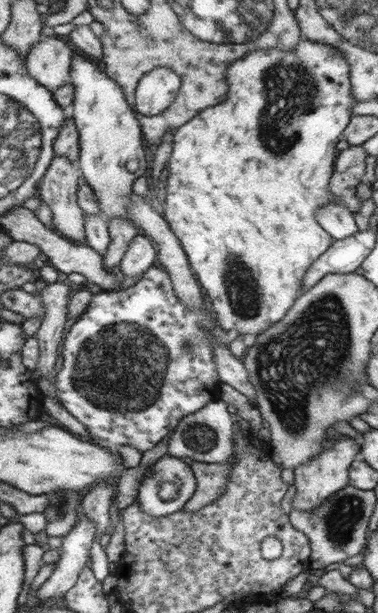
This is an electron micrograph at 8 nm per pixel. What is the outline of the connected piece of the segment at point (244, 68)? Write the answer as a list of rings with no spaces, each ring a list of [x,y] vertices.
[[[306,38],[300,39],[291,51],[283,51],[276,47],[256,49],[244,58],[234,61],[229,73],[226,74],[226,79],[229,82],[226,100],[201,110],[186,124],[175,129],[172,153],[166,165],[166,197],[164,207],[160,210],[187,254],[193,274],[203,289],[208,308],[218,314],[219,326],[226,332],[235,330],[241,337],[246,334],[257,337],[272,324],[280,322],[286,312],[292,309],[294,300],[302,292],[302,280],[306,272],[333,242],[331,236],[318,224],[317,210],[332,198],[329,182],[335,169],[335,156],[338,152],[336,143],[342,138],[343,130],[353,117],[352,108],[357,102],[351,91],[350,66],[343,54],[333,46]]]

